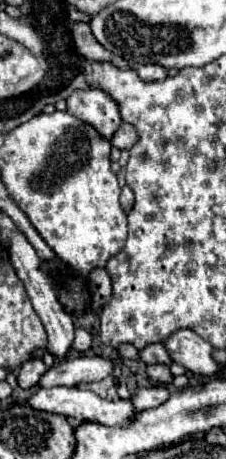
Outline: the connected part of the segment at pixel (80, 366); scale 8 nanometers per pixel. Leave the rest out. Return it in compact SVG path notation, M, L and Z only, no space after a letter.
M80 355L74 359L66 359L58 365L52 365L44 375L42 375L42 387L56 387L56 385L64 385L64 387L72 387L72 385L80 385L80 383L90 383L90 381L102 381L108 375L112 375L114 367L118 365L116 359L110 357L88 357L88 355Z

